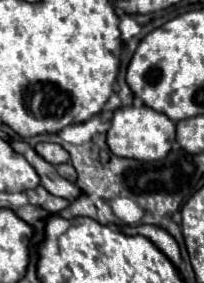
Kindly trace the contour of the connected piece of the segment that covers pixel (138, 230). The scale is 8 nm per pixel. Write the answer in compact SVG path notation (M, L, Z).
M135 225L135 227L123 227L123 233L127 233L127 235L143 235L147 239L151 239L173 261L173 265L179 265L179 261L181 261L179 247L177 247L175 239L165 229L155 227L155 225Z

